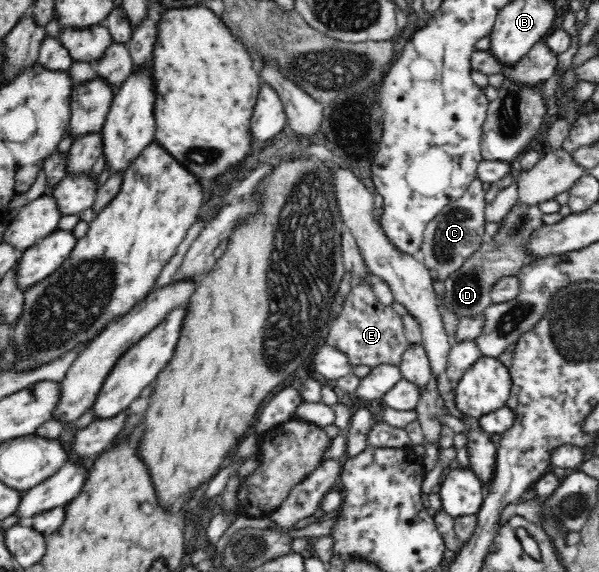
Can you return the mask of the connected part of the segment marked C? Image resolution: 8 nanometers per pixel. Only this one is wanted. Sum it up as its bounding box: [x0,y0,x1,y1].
[420,177,485,283]

